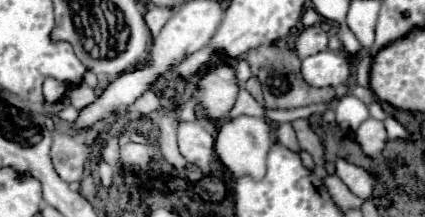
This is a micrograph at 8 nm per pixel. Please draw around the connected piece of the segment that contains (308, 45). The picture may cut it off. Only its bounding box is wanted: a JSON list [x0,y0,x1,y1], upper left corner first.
[292,25,328,59]

